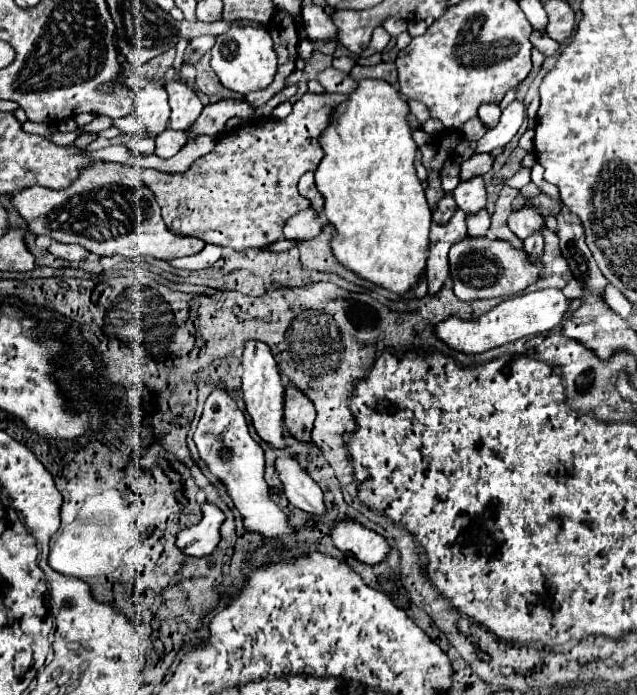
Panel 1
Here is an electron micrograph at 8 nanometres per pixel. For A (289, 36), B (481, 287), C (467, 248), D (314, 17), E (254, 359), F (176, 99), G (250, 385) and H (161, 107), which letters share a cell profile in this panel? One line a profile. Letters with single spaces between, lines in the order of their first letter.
A
B C
D
E G
F
H

